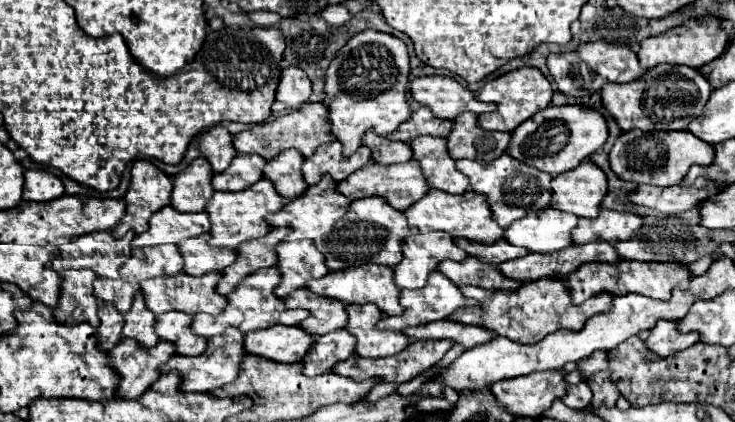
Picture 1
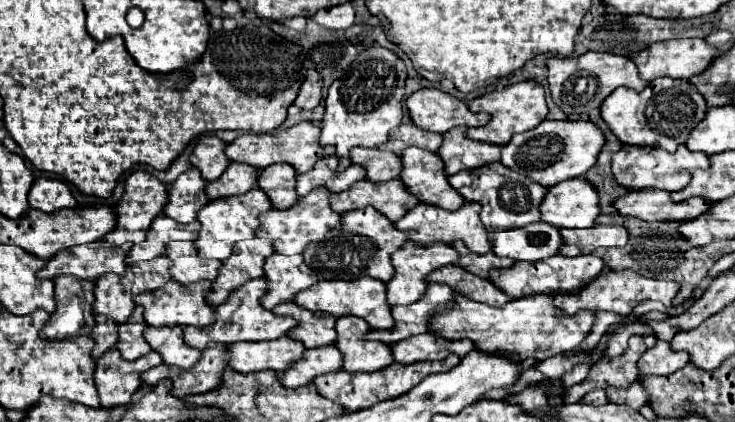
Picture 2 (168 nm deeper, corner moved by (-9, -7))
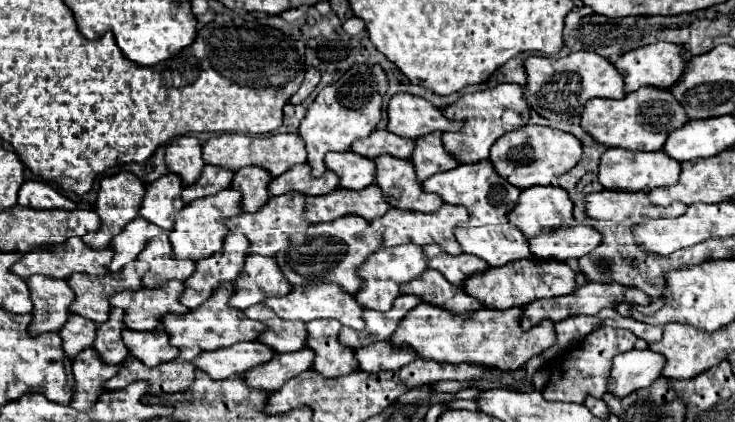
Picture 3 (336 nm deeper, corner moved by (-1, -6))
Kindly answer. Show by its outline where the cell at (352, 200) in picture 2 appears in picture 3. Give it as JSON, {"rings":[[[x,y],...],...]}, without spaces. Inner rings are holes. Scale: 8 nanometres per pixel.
{"rings":[[[375,184],[363,190],[337,188],[325,196],[307,196],[307,214],[309,222],[331,222],[347,214],[363,216],[365,220],[381,218],[389,210],[389,202],[381,194],[381,188]]]}

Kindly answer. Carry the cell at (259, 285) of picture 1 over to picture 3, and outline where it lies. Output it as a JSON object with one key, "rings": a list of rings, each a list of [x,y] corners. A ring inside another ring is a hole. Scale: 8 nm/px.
{"rings":[[[223,282],[207,302],[189,310],[189,314],[185,314],[185,318],[177,318],[177,314],[169,314],[169,318],[165,318],[163,328],[169,334],[169,340],[173,342],[173,346],[177,346],[177,348],[199,346],[201,350],[217,350],[217,348],[225,348],[225,346],[231,346],[237,342],[257,340],[259,334],[265,330],[265,324],[261,324],[257,320],[247,320],[241,310],[231,308],[229,298],[233,296],[233,292],[235,292],[233,282]]]}

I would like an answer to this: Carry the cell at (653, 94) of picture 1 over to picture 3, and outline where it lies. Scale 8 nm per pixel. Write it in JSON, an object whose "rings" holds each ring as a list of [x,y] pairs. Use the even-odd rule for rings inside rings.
{"rings":[[[645,86],[635,92],[629,92],[623,100],[607,100],[607,98],[593,98],[585,104],[581,112],[581,126],[601,144],[617,146],[627,150],[647,150],[655,152],[661,150],[669,132],[681,128],[687,122],[687,114],[681,102],[663,88]]]}

